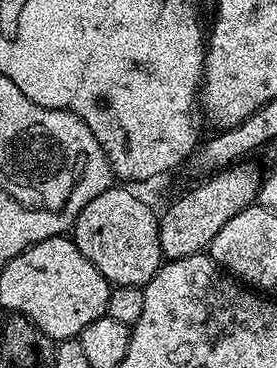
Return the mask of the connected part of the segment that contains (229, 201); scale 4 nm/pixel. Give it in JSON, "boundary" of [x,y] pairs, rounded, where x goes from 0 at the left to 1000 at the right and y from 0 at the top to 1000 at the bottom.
{"boundary":[[[848,443],[830,457],[783,465],[722,497],[708,514],[646,535],[574,590],[581,682],[606,709],[668,704],[700,688],[729,688],[758,668],[769,639],[903,557],[924,554],[942,500],[942,470],[892,443]]]}

